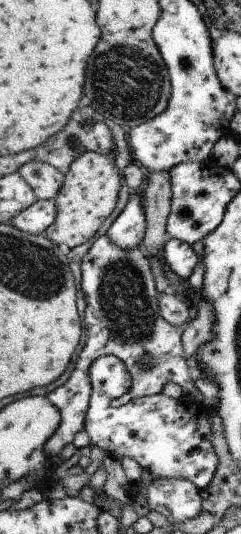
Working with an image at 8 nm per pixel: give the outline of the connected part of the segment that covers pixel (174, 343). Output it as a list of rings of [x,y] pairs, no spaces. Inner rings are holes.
[[[103,235],[92,243],[84,255],[80,286],[85,307],[86,345],[78,355],[70,379],[46,395],[46,399],[52,401],[61,413],[61,426],[45,447],[47,457],[59,456],[68,443],[73,443],[76,433],[84,429],[92,393],[88,373],[91,364],[101,356],[118,357],[132,376],[132,387],[128,393],[111,402],[114,408],[133,402],[135,398],[163,393],[162,389],[168,381],[184,388],[192,386],[187,365],[190,355],[186,355],[185,347],[180,343],[180,337],[184,337],[184,327],[174,327],[162,319],[155,285],[152,261],[142,247],[118,247],[108,235]],[[144,355],[150,357],[148,367],[142,365]]]

